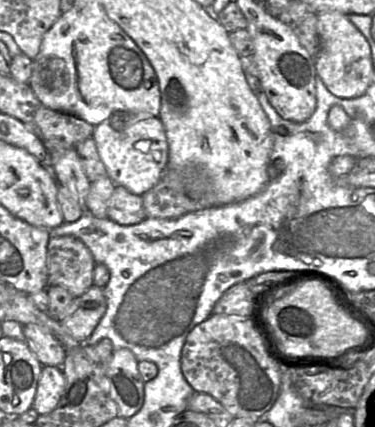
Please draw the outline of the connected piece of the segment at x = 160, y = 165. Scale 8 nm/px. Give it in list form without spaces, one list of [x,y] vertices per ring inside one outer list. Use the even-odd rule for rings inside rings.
[[[150,117],[121,129],[115,126],[109,120],[94,126],[92,137],[97,152],[111,181],[141,196],[157,184],[167,167],[168,142],[163,124],[159,117]]]

